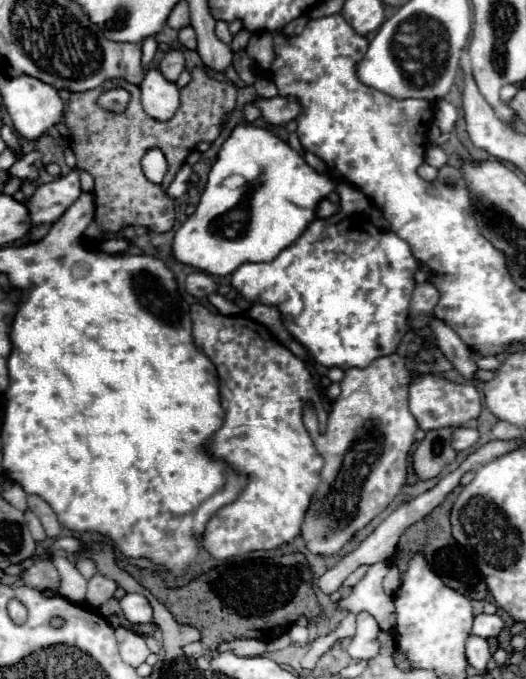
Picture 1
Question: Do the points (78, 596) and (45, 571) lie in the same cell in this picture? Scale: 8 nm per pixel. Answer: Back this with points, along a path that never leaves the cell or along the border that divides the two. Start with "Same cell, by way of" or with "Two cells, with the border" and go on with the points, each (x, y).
Two cells, with the border (52, 558), (52, 562), (54, 563), (54, 566), (56, 566), (56, 568), (58, 569), (61, 578), (61, 584), (59, 585), (59, 590), (57, 591)

